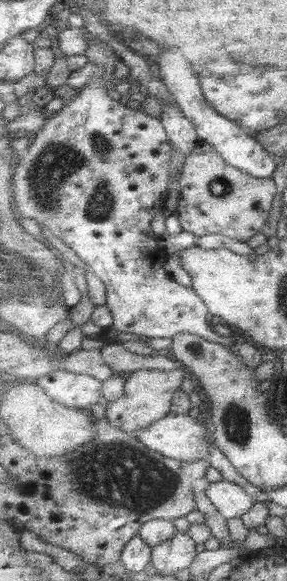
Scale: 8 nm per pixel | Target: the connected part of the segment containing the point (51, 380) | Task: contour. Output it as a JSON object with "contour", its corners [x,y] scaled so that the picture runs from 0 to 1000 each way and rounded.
{"contour":[[[202,635],[122,657],[139,661],[174,683],[240,702],[307,706],[314,697],[355,687],[348,670],[359,656],[307,644]]]}

